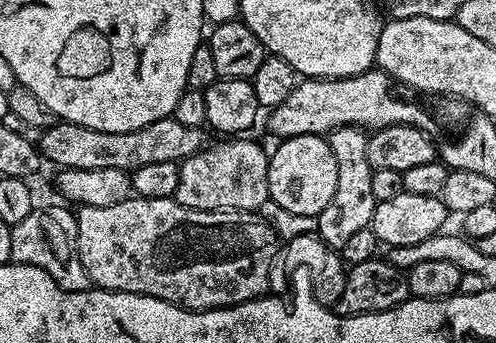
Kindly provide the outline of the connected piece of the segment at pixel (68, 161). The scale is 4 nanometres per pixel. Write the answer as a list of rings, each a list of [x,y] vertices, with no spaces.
[[[173,116],[152,122],[140,130],[124,134],[112,134],[104,130],[88,130],[88,126],[76,126],[59,122],[45,129],[42,134],[40,151],[47,161],[58,164],[59,169],[76,170],[124,170],[133,173],[148,162],[179,162],[196,154],[207,143],[207,133],[196,126],[183,126]]]

